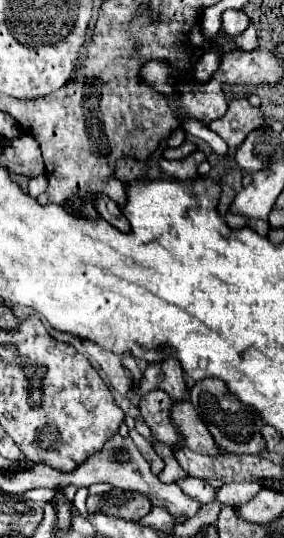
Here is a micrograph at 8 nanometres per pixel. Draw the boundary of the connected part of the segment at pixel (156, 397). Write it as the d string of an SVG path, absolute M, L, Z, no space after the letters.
M150 391L140 399L140 413L152 431L152 443L176 443L178 433L170 421L170 397L164 391Z

